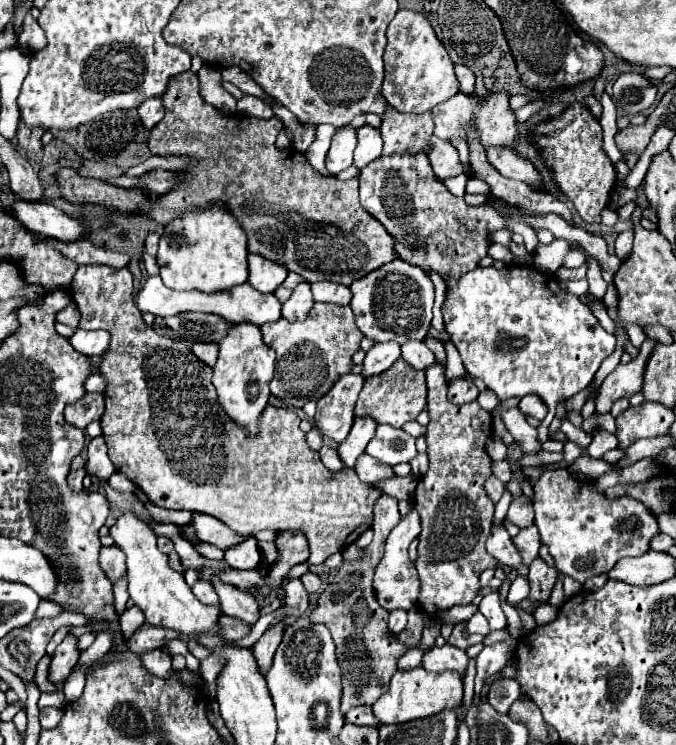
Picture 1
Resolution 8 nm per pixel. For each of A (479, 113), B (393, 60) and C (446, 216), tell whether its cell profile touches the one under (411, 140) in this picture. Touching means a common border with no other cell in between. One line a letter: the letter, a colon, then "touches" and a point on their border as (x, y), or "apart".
A: touches (433, 122)
B: touches (407, 112)
C: touches (405, 152)

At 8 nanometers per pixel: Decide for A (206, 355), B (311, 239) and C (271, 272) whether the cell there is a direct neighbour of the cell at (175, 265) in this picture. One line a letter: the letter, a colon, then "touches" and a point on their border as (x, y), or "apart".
A: apart
B: touches (229, 209)
C: touches (247, 266)

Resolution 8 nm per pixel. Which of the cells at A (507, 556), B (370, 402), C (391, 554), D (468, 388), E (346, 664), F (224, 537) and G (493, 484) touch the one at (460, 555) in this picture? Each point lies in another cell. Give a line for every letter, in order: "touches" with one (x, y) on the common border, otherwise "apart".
A: touches (486, 547)
B: touches (427, 389)
C: touches (419, 582)
D: touches (456, 403)
E: touches (422, 610)
F: apart
G: touches (487, 492)

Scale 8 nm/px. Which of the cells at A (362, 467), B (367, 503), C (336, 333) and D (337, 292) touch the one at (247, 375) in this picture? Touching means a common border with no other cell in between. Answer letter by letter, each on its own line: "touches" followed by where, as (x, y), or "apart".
A: apart
B: touches (228, 415)
C: touches (275, 357)
D: apart

